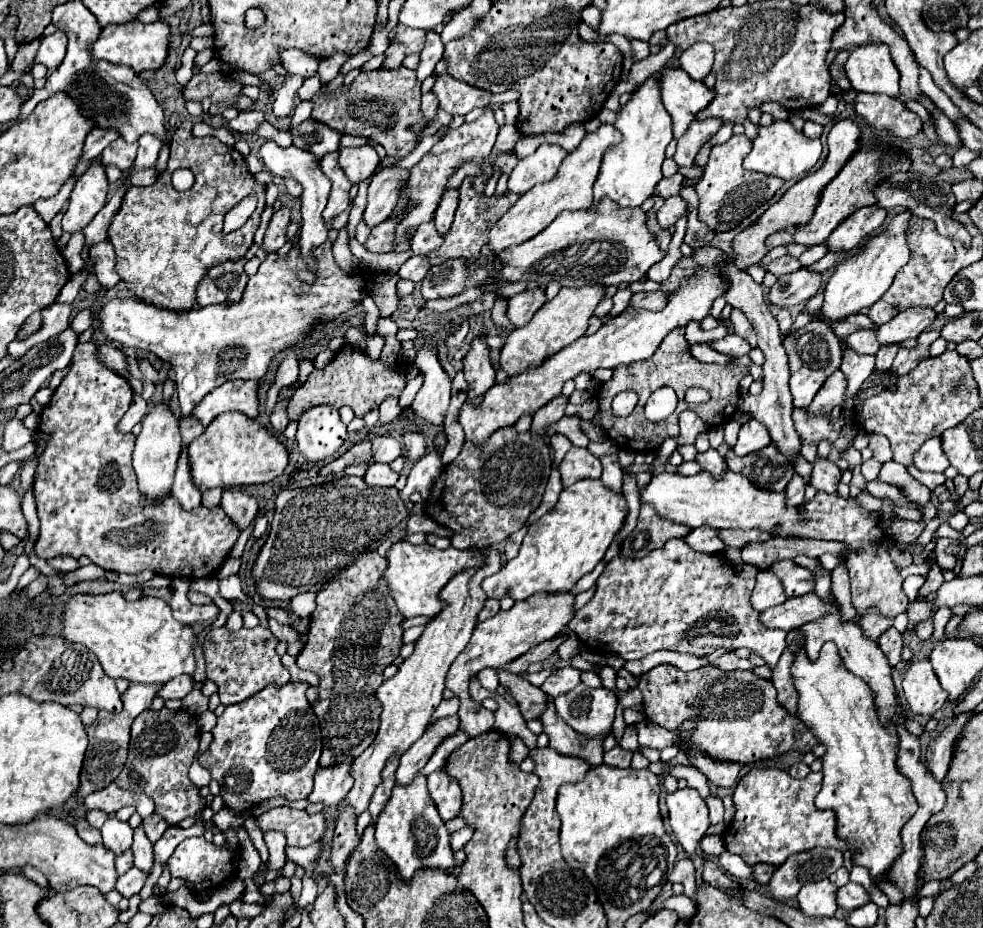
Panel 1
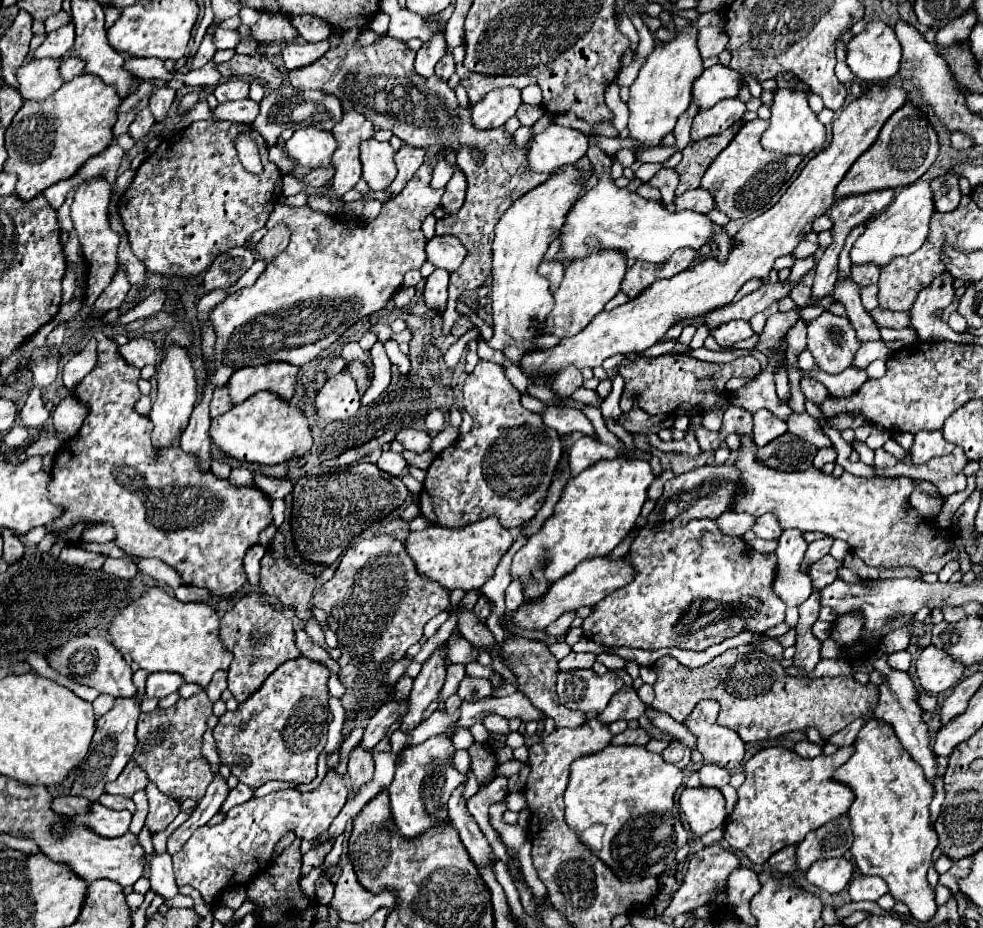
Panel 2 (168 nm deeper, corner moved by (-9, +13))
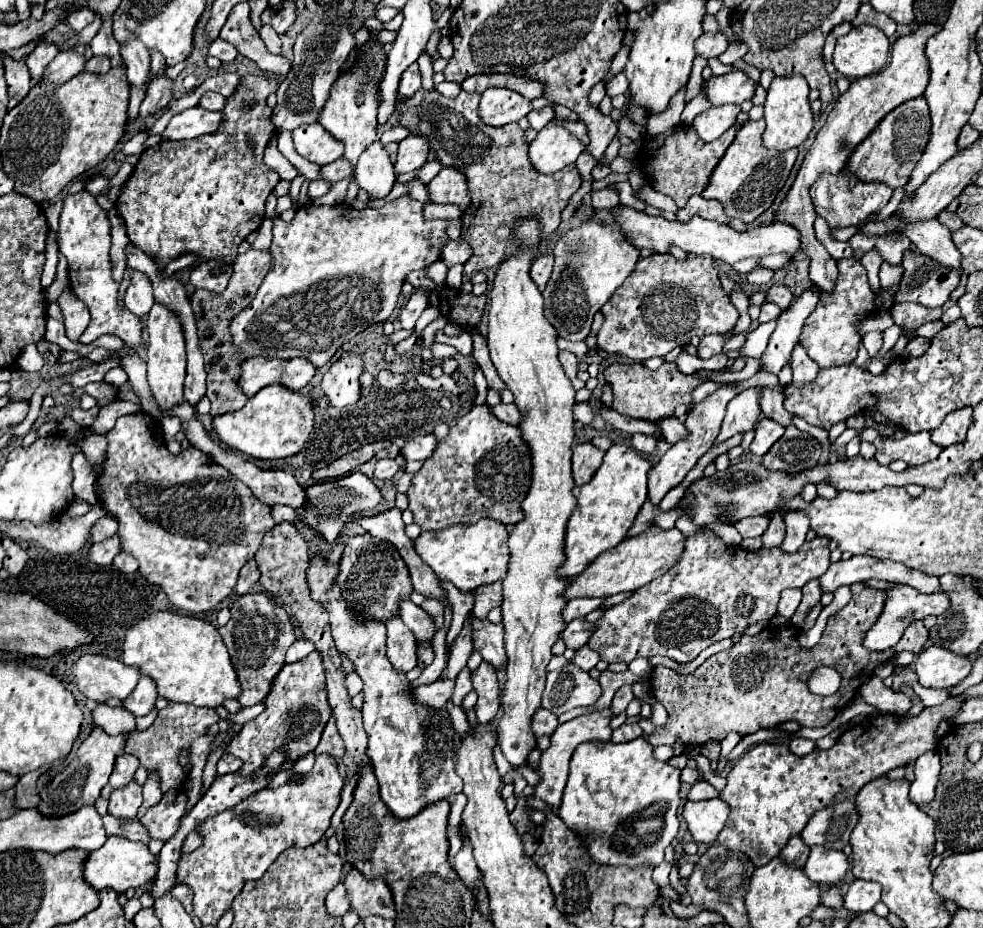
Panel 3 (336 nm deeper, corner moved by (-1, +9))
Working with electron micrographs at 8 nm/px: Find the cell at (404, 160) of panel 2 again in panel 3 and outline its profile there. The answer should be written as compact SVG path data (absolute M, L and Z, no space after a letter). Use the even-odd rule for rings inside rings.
M409 135L399 143L399 153L397 153L397 161L395 161L395 175L403 175L403 173L411 173L419 167L425 165L427 161L427 139L419 137L419 135Z

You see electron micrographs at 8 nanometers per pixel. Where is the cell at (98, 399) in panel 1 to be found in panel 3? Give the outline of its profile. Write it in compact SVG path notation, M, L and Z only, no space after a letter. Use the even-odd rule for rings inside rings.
M144 412L119 417L105 437L107 453L101 463L97 489L103 509L119 521L117 535L121 551L139 561L139 573L149 583L159 585L175 607L189 613L203 613L217 607L235 589L241 567L255 557L263 535L273 529L275 521L269 507L225 467L209 463L193 445L179 455L169 453L159 421L151 421Z

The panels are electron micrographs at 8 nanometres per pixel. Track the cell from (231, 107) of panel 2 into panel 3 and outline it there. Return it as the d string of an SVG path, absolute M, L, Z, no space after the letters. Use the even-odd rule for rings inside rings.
M191 107L183 113L177 113L167 129L163 139L193 139L205 133L215 133L223 121L223 111L209 111L203 107Z

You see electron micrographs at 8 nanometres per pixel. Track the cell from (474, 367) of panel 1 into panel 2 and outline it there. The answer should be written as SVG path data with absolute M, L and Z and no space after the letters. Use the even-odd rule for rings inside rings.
M479 361L463 387L465 411L473 417L471 431L461 435L451 447L441 451L437 459L427 469L423 481L423 491L419 493L421 515L439 527L465 527L471 521L481 521L495 515L503 527L517 529L525 521L533 519L535 513L543 507L551 477L561 457L561 439L559 433L551 427L545 427L537 413L531 413L521 407L521 393L505 377L505 371L497 363Z

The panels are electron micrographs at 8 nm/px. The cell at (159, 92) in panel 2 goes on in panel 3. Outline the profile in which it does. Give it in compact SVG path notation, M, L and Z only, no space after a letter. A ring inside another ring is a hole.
M135 39L123 45L121 51L123 51L123 61L127 65L127 71L129 71L127 81L131 83L131 87L147 89L149 87L149 63L151 63L147 47Z

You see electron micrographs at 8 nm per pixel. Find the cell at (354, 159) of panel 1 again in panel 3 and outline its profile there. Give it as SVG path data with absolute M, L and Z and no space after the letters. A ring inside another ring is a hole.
M379 141L371 143L363 151L353 177L357 185L365 189L373 199L383 199L391 191L395 183L393 163L389 161L389 155Z

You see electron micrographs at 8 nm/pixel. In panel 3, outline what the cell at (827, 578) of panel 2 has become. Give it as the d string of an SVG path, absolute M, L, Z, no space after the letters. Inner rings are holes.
M851 557L849 561L831 563L827 573L819 577L821 591L835 591L839 585L851 585L857 581L869 579L885 579L903 585L911 585L921 593L935 593L939 589L939 579L935 575L923 575L919 571L911 571L895 561L879 561L871 557Z

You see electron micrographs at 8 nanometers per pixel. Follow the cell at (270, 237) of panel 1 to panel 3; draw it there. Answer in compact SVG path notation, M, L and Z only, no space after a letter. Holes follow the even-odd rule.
M249 249L245 255L239 255L235 259L235 271L231 275L231 283L223 293L211 293L211 291L195 291L191 295L193 313L197 319L199 329L199 347L205 357L205 369L207 369L207 397L211 401L211 415L223 415L229 411L237 411L247 403L247 397L237 387L239 379L239 363L231 363L231 339L227 331L227 323L231 321L231 315L239 313L255 295L259 289L263 277L271 269L271 253L261 249Z

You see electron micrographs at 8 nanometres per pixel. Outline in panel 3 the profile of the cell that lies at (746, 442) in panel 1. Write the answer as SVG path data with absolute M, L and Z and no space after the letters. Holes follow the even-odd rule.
M767 417L759 419L759 423L757 423L757 427L755 427L755 439L753 439L753 443L751 443L751 453L757 455L757 457L765 455L765 453L771 449L771 445L773 445L783 433L785 433L785 427L779 427L779 423L775 423L775 421L767 419Z

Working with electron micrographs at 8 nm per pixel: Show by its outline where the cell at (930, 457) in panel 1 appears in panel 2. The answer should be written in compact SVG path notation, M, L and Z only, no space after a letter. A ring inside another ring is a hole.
M919 431L915 435L915 443L911 447L913 463L927 463L933 457L943 457L953 451L953 443L943 439L943 431Z

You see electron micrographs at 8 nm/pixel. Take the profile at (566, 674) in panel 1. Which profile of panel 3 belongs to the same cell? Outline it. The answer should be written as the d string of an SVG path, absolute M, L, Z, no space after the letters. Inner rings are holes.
M585 645L585 647L581 647L581 649L575 651L575 657L573 657L571 663L577 665L577 667L581 667L583 671L589 671L589 669L593 669L597 665L597 661L599 661L599 653L593 651L593 649L589 649Z

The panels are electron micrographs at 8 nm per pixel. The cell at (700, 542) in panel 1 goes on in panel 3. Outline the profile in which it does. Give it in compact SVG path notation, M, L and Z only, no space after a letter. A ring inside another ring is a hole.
M747 517L747 519L741 519L739 523L735 523L735 529L741 533L743 539L749 539L749 537L759 537L763 535L763 531L767 529L767 523L769 523L769 517Z

